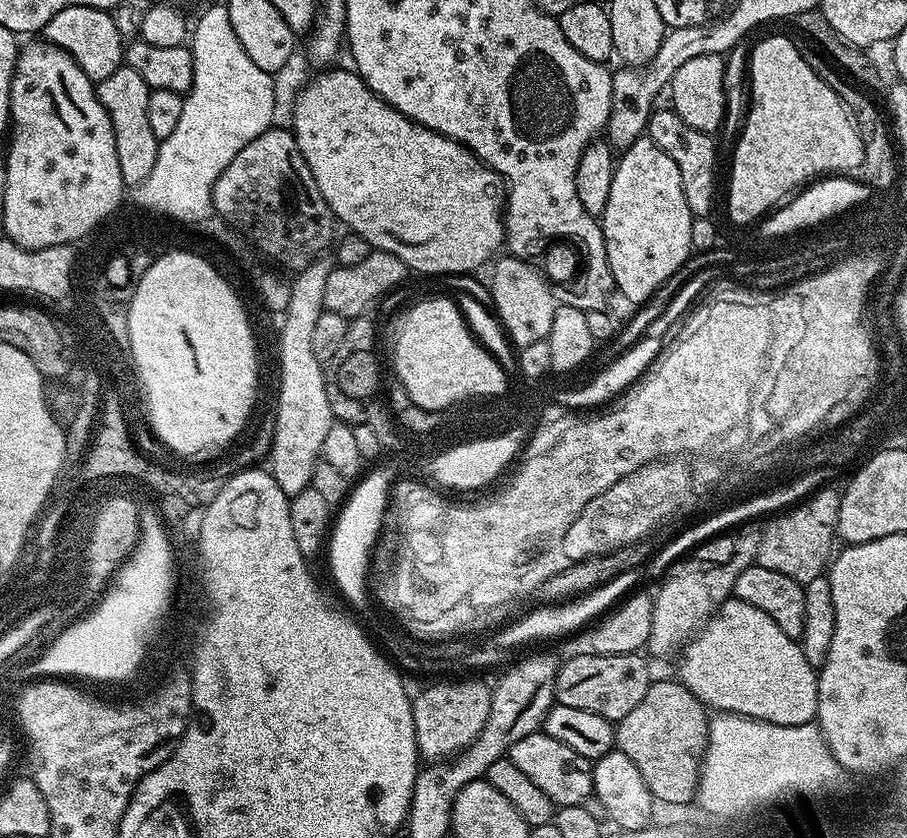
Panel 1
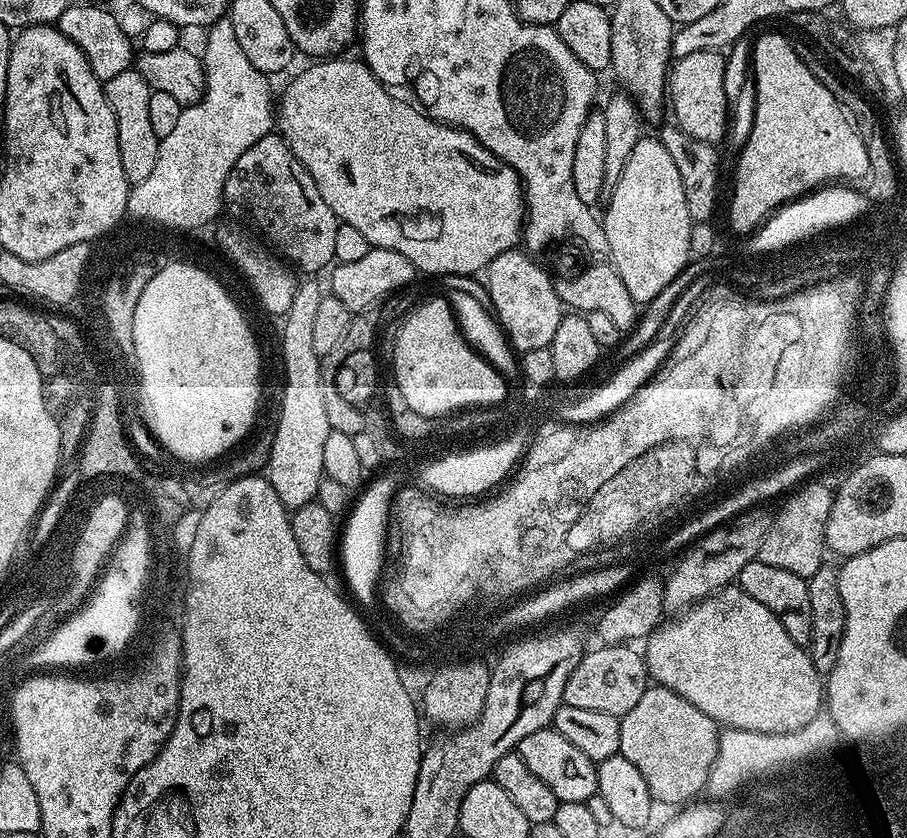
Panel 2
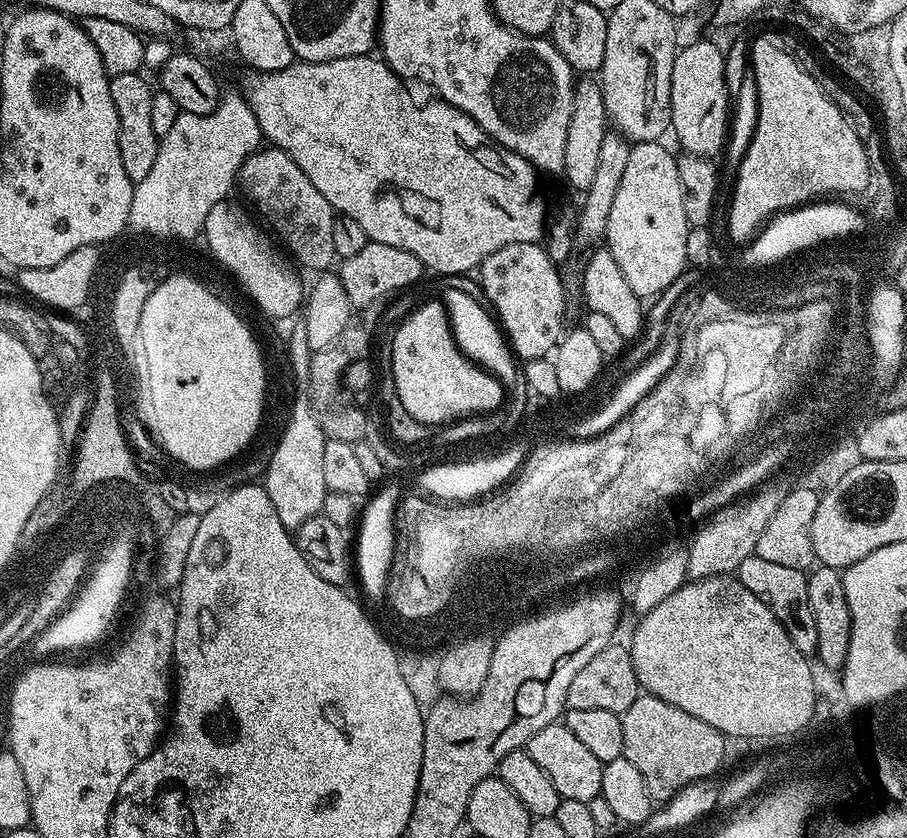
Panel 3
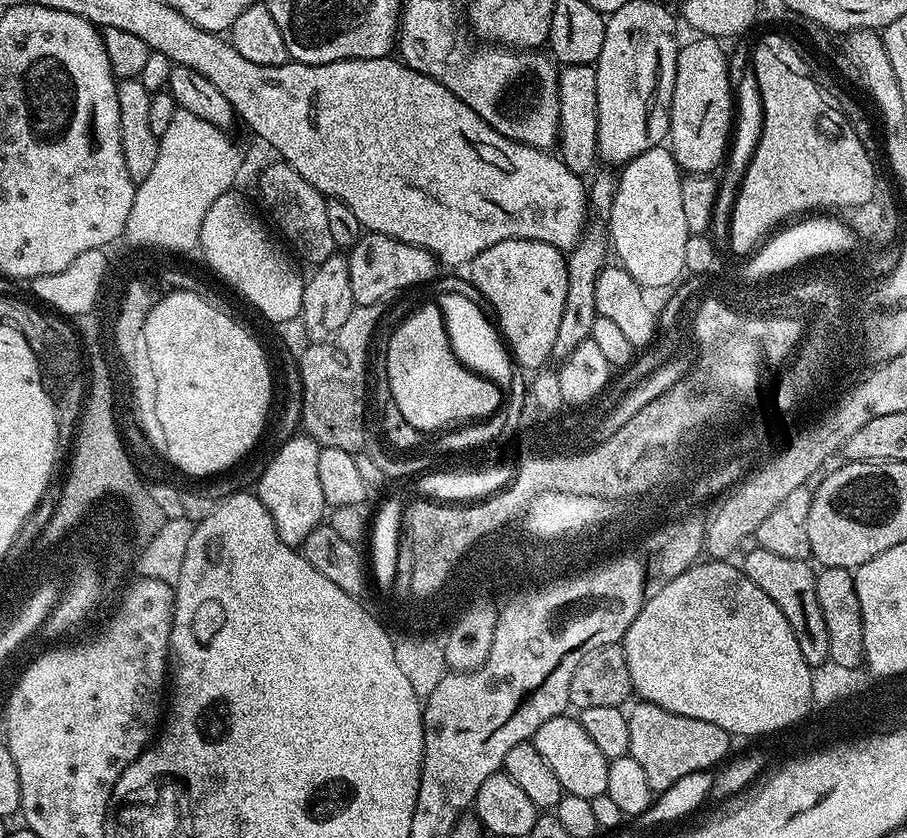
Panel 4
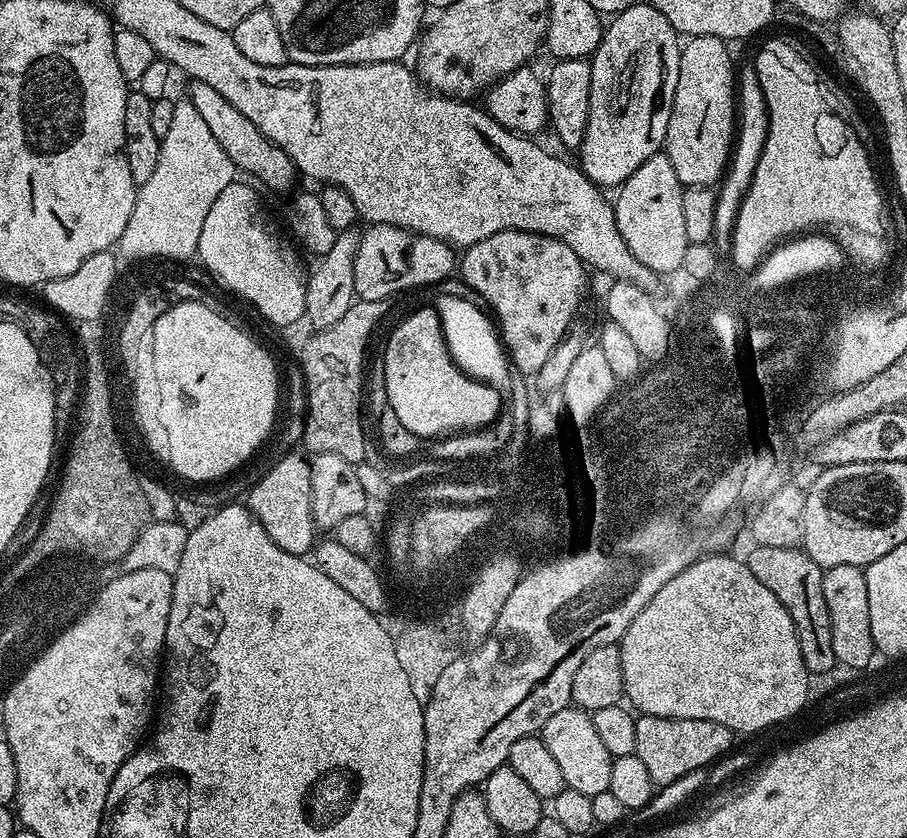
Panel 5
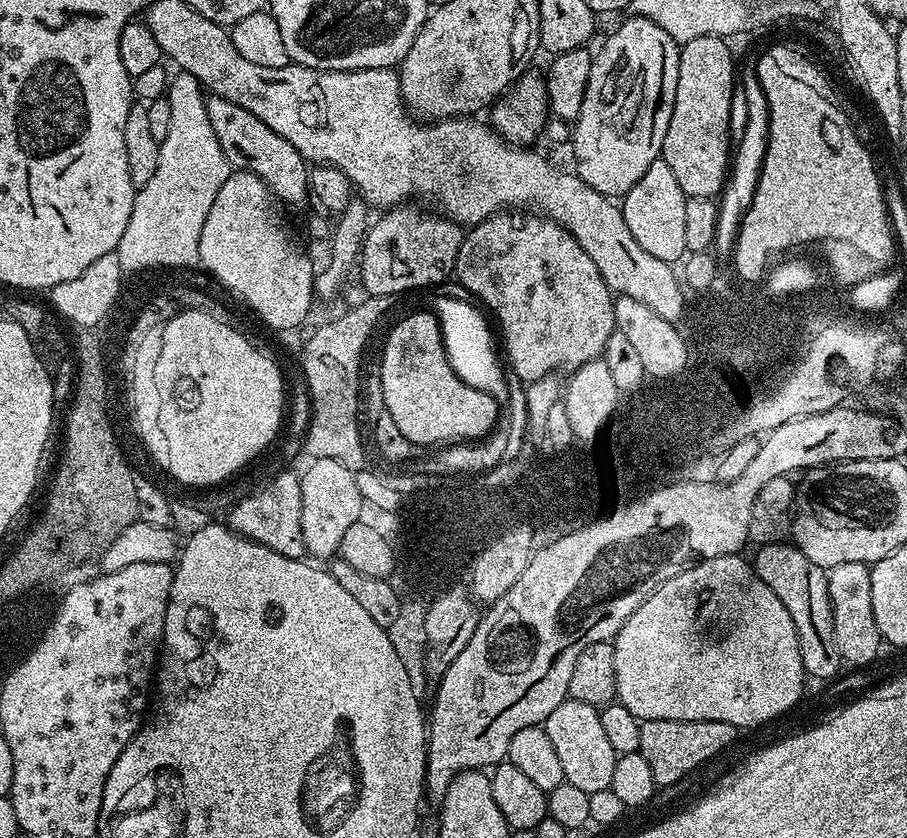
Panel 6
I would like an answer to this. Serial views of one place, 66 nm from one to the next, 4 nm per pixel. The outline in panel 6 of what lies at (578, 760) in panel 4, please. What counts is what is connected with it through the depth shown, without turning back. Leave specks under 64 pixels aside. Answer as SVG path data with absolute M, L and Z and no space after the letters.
M566 699L544 719L546 734L550 734L550 742L554 742L554 751L562 762L562 774L567 783L578 786L578 790L586 790L589 794L598 790L611 788L616 765L616 751L606 739L602 730L600 708L595 704Z

